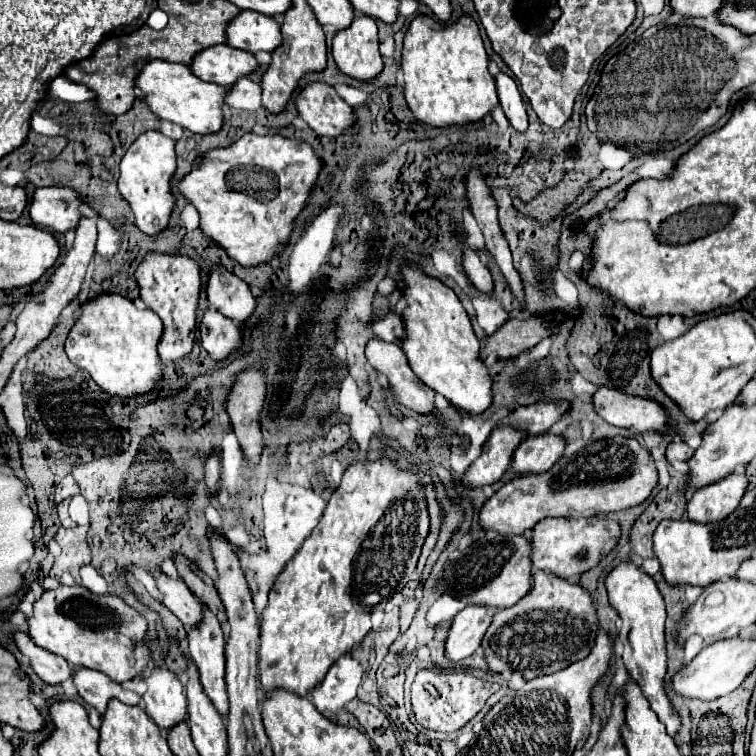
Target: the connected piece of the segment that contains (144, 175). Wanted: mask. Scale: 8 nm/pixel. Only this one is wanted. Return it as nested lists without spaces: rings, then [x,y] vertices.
[[[146,130],[134,140],[134,144],[126,150],[120,162],[118,190],[134,212],[134,224],[146,234],[156,234],[164,230],[168,226],[168,218],[174,208],[174,198],[170,192],[170,176],[176,170],[174,146],[176,142],[164,136],[162,132]]]

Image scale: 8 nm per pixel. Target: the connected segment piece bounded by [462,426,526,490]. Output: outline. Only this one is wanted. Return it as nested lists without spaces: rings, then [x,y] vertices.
[[[508,426],[494,428],[488,442],[482,448],[482,454],[464,472],[462,486],[474,490],[474,488],[496,484],[506,472],[516,444],[520,444],[524,436],[526,432],[520,432]]]

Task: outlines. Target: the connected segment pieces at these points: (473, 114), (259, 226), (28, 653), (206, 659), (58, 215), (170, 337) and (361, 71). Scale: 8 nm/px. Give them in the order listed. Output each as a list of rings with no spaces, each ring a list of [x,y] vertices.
[[[418,14],[410,22],[404,36],[402,72],[404,98],[414,116],[428,126],[442,128],[450,124],[476,122],[484,118],[500,100],[500,106],[510,124],[518,132],[524,132],[528,128],[526,108],[516,82],[504,72],[498,72],[494,78],[490,76],[488,56],[478,32],[478,24],[468,14],[462,14],[456,22],[440,22],[432,16]]]
[[[248,132],[226,148],[212,148],[204,152],[200,162],[178,182],[178,190],[190,204],[196,206],[200,214],[200,230],[220,244],[230,258],[242,266],[254,266],[276,256],[280,244],[288,240],[292,220],[304,208],[306,198],[316,184],[320,166],[320,158],[314,154],[312,146],[302,140],[284,138],[280,134],[258,136]]]
[[[14,632],[14,644],[18,650],[30,660],[32,670],[46,682],[46,684],[60,684],[72,676],[72,666],[62,656],[50,654],[48,650],[36,646],[28,634]]]
[[[202,604],[202,620],[188,632],[188,654],[200,670],[204,692],[216,710],[228,714],[228,696],[224,682],[224,634],[216,614]]]
[[[36,188],[28,214],[36,226],[56,232],[74,230],[80,220],[80,196],[70,188]]]
[[[148,252],[144,260],[138,264],[136,282],[140,288],[140,300],[154,310],[160,320],[164,322],[164,332],[158,342],[158,354],[162,362],[174,362],[186,356],[194,346],[196,334],[196,308],[198,308],[198,294],[200,294],[200,268],[198,264],[182,254],[162,254],[162,252]]]
[[[356,14],[348,28],[336,32],[332,54],[338,68],[356,80],[370,80],[380,74],[384,64],[378,52],[378,30],[374,18]]]

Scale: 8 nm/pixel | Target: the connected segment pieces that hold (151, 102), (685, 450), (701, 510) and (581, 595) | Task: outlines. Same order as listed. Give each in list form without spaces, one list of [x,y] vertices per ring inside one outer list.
[[[150,60],[144,64],[144,68],[138,72],[134,86],[144,92],[144,102],[148,108],[164,120],[170,120],[174,124],[180,124],[182,128],[188,128],[194,134],[208,134],[218,132],[222,126],[222,104],[224,104],[224,88],[218,84],[204,82],[196,76],[192,76],[190,68],[176,62],[166,60]]]
[[[670,442],[666,446],[666,460],[670,464],[676,460],[688,460],[688,458],[692,458],[692,454],[694,454],[694,450],[684,442]]]
[[[730,474],[724,480],[704,486],[692,494],[686,506],[686,518],[698,524],[716,524],[732,514],[748,486],[744,474]]]
[[[534,570],[532,588],[528,590],[528,594],[522,596],[514,606],[496,610],[496,616],[492,618],[492,624],[486,630],[480,646],[484,650],[484,660],[490,672],[502,674],[510,670],[510,672],[520,672],[526,680],[530,680],[542,674],[558,672],[570,666],[572,662],[586,658],[592,650],[596,634],[598,634],[598,620],[596,620],[596,612],[592,610],[592,598],[588,590],[580,588],[578,584],[560,580],[558,576],[552,576],[550,572]]]

